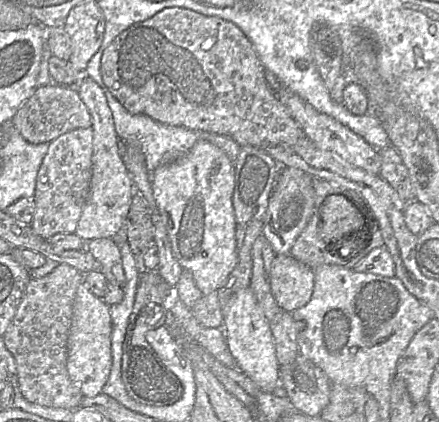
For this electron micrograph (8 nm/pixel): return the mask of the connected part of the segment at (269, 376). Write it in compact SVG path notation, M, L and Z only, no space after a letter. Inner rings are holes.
M249 287L236 292L227 303L223 313L223 329L237 368L248 376L261 392L273 393L280 385L280 380L271 327Z

